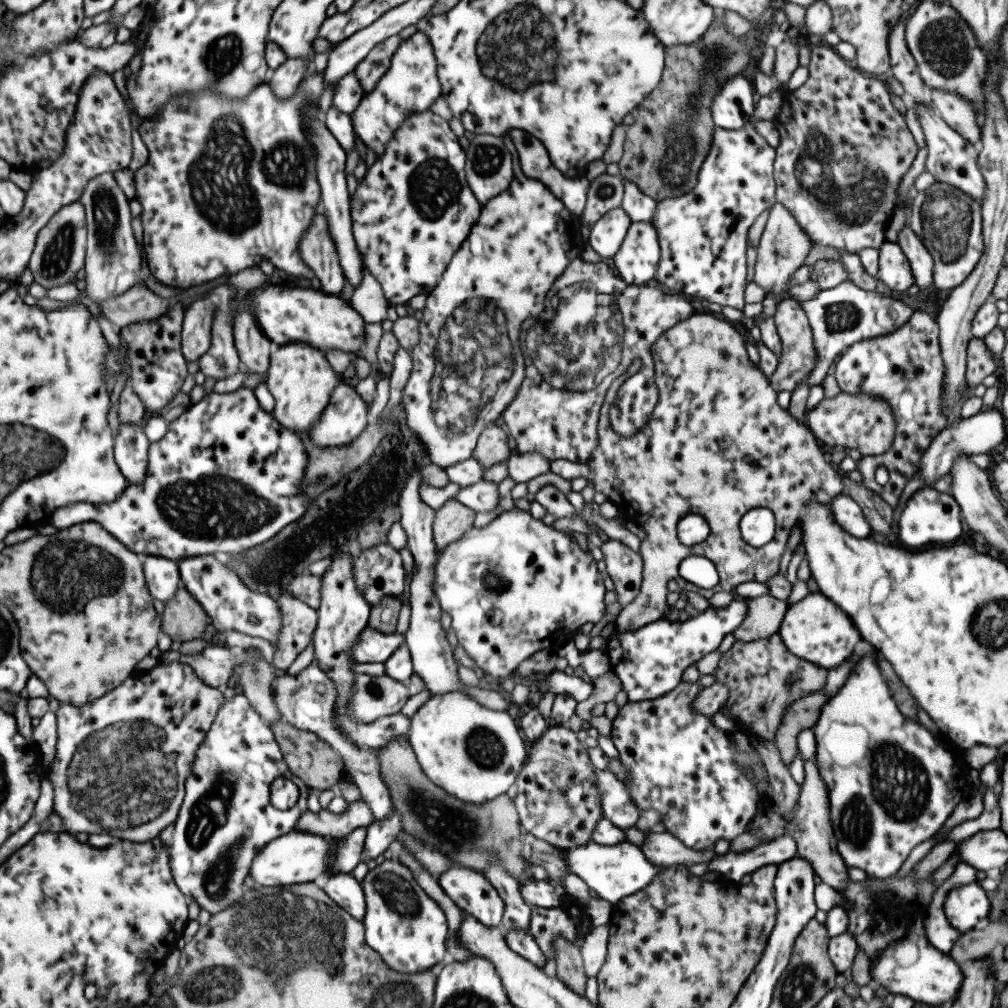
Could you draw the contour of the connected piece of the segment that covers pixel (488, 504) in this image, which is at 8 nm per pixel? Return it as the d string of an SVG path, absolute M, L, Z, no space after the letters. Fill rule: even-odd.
M480 479L470 486L462 487L454 499L478 512L490 512L498 506L501 499L499 484Z

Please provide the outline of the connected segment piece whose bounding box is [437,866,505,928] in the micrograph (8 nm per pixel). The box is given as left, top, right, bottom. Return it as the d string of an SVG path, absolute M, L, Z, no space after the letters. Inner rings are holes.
M454 866L438 875L437 881L464 913L471 914L486 927L500 927L505 900L483 873Z

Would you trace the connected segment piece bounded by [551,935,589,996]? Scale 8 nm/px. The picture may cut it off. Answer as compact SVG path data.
M556 935L551 944L555 950L556 976L576 994L585 996L586 976L581 950L565 936Z

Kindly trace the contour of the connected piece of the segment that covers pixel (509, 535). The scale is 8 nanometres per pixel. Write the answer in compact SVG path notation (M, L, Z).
M514 507L511 510L500 512L494 520L482 528L473 526L462 535L462 538L459 538L456 542L451 542L445 549L437 550L433 568L433 594L438 599L443 612L450 615L451 627L455 630L458 643L466 651L466 655L476 663L478 668L484 670L485 675L501 679L512 675L521 662L529 659L536 652L546 649L556 651L558 648L564 647L567 642L573 640L575 632L583 624L586 624L586 622L596 624L605 615L604 594L606 592L606 581L600 575L600 570L598 570L596 564L597 561L592 557L592 553L587 553L580 548L570 533L557 530L552 525L546 525L541 519L534 518L529 510Z

